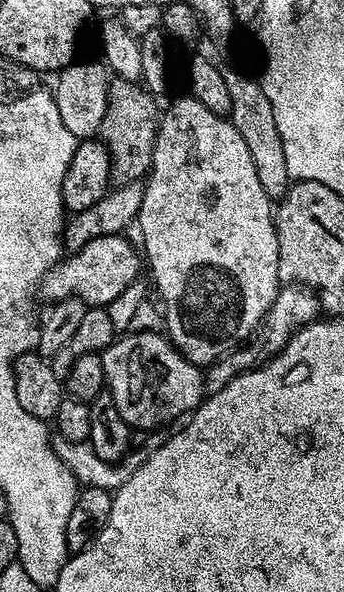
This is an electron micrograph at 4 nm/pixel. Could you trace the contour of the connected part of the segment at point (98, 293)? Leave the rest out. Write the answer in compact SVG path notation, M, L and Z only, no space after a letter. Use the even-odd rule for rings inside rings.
M124 233L108 234L107 236L99 236L95 240L91 240L87 244L83 244L83 248L72 251L68 256L62 257L52 268L50 268L43 277L41 277L41 285L39 294L49 298L50 303L58 302L64 298L81 298L85 301L86 306L90 308L105 308L110 302L113 302L124 292L124 290L135 281L138 281L142 266L143 258L139 253L138 247L130 242Z

